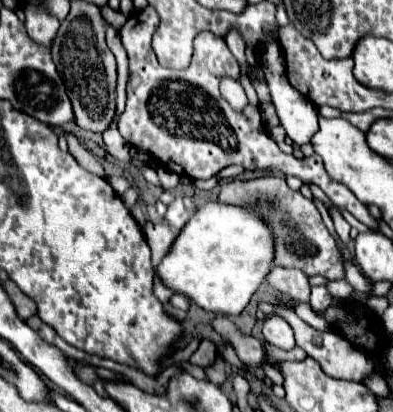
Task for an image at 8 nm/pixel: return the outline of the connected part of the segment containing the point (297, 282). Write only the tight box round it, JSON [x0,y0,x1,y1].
[266,267,310,303]

